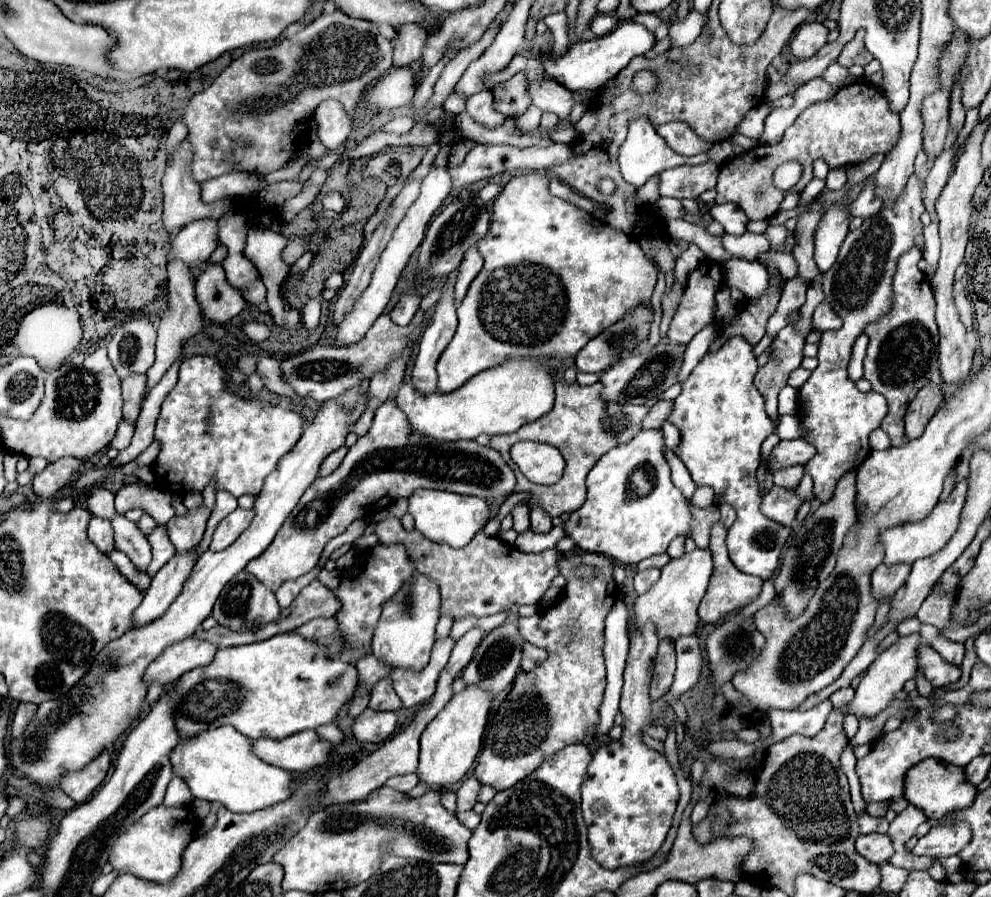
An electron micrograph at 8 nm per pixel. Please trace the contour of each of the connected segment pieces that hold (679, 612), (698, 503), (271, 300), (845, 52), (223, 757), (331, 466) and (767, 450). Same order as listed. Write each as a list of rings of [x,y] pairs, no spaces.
[[[697,548],[693,552],[685,552],[677,560],[671,560],[665,568],[661,568],[661,578],[657,580],[657,584],[649,592],[645,592],[637,598],[637,602],[633,606],[635,628],[641,628],[647,622],[653,622],[659,640],[669,638],[673,642],[679,636],[695,634],[695,628],[699,622],[697,608],[699,608],[699,602],[705,594],[711,572],[713,572],[713,562],[711,562],[709,550]]]
[[[707,486],[698,487],[691,499],[691,503],[695,507],[705,508],[713,503],[714,496],[712,488]]]
[[[253,226],[247,236],[247,246],[245,246],[245,256],[257,266],[261,280],[267,288],[267,304],[269,304],[269,314],[273,316],[273,322],[277,326],[285,326],[283,320],[283,300],[279,294],[281,282],[289,274],[289,264],[283,260],[283,250],[287,246],[287,238],[269,230],[261,230]]]
[[[859,30],[855,38],[849,42],[849,44],[845,44],[845,48],[841,50],[841,54],[839,54],[839,58],[837,58],[837,62],[841,62],[845,68],[849,68],[851,64],[859,64],[859,66],[867,66],[871,60],[873,60],[873,56],[869,54],[869,52],[865,52],[864,46],[864,36],[865,30]]]
[[[233,726],[203,730],[193,738],[179,740],[169,762],[173,764],[173,774],[189,784],[195,798],[221,802],[231,812],[255,812],[283,802],[291,792],[293,776],[287,770],[275,768],[253,756],[251,740]]]
[[[341,446],[337,452],[333,452],[333,454],[321,464],[319,476],[329,476],[335,468],[339,468],[339,464],[341,464],[343,458],[345,458],[345,454],[347,454],[347,446]]]
[[[779,419],[774,421],[775,431],[763,442],[761,446],[761,453],[763,454],[767,464],[769,463],[770,454],[773,448],[780,442],[780,438],[776,433],[776,428],[778,424],[779,424]]]

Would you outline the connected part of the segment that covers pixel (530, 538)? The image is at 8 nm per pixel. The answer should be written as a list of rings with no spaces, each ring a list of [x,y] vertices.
[[[565,524],[561,526],[555,526],[551,532],[547,534],[535,534],[533,530],[517,536],[515,540],[515,548],[519,552],[529,552],[529,554],[537,554],[537,552],[545,552],[545,550],[551,550],[557,546],[557,542],[561,538],[565,538],[567,532],[565,532]]]

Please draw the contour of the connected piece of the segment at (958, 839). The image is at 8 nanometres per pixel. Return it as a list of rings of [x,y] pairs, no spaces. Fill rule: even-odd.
[[[957,822],[953,826],[933,826],[923,838],[919,838],[913,854],[917,856],[931,856],[931,858],[945,858],[959,854],[969,844],[969,826],[965,822]]]

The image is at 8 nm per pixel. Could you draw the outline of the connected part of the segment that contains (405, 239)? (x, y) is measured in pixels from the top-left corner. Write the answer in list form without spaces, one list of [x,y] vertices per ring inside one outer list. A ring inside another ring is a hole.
[[[433,168],[427,174],[427,178],[423,180],[423,184],[421,184],[419,198],[411,204],[411,208],[407,210],[403,220],[393,230],[393,238],[385,246],[385,250],[381,252],[381,256],[377,260],[377,266],[373,270],[369,288],[365,288],[365,292],[361,294],[361,300],[357,300],[357,304],[353,304],[353,312],[347,312],[345,320],[341,320],[341,324],[335,324],[333,330],[327,334],[327,344],[331,344],[331,346],[349,346],[349,344],[357,344],[357,340],[361,340],[361,336],[365,336],[365,332],[373,326],[373,320],[377,320],[377,316],[389,304],[393,288],[395,288],[403,268],[407,266],[407,262],[409,262],[411,254],[415,252],[415,248],[421,244],[429,220],[433,218],[435,210],[441,206],[441,202],[447,198],[449,192],[451,192],[451,178],[449,178],[447,170],[445,168]]]

